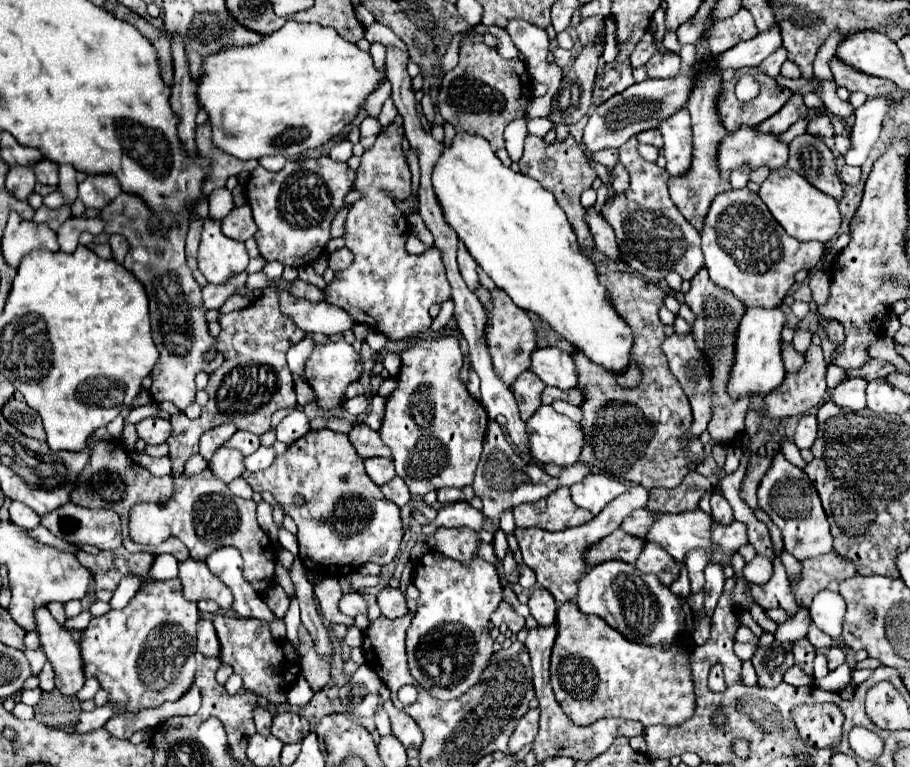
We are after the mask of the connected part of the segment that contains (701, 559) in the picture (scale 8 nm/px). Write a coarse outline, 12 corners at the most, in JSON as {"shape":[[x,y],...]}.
{"shape":[[688,552],[684,566],[692,592],[704,586],[704,568],[710,552]]}

